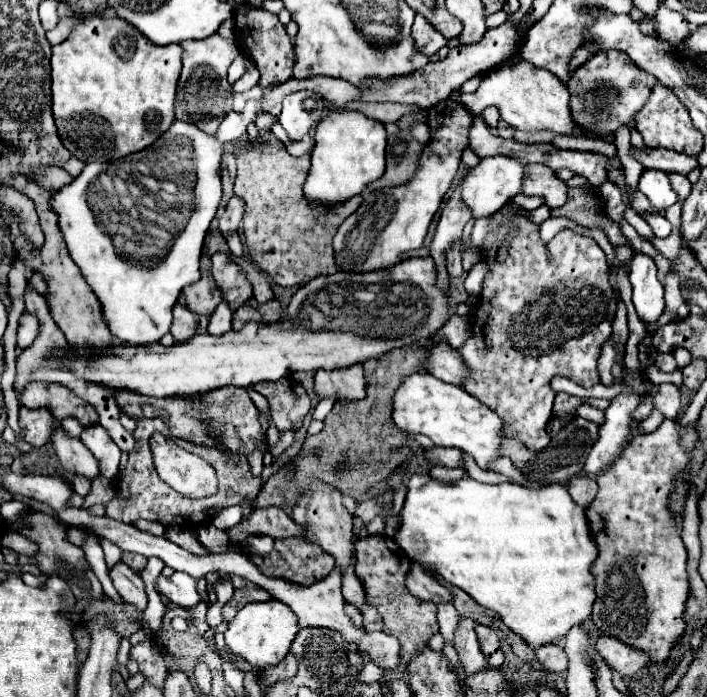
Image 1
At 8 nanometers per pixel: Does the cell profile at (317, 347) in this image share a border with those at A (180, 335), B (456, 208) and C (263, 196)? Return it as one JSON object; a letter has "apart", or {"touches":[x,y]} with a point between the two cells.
{"A":{"touches":[188,339]},"B":{"touches":[437,275]},"C":{"touches":[317,277]}}

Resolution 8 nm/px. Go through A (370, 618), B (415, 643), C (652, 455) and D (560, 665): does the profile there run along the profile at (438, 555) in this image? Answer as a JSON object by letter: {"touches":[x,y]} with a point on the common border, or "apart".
{"A":"apart","B":{"touches":[402,550]},"C":{"touches":[592,582]},"D":{"touches":[547,643]}}

